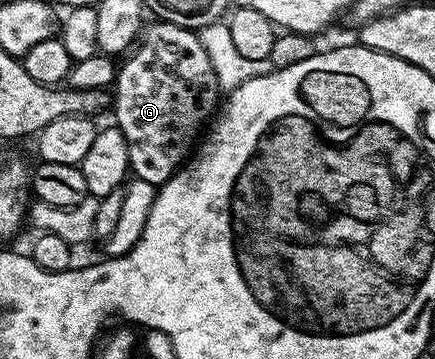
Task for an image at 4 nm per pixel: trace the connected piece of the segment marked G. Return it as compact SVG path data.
M156 20L154 24L148 24L142 30L137 48L126 58L128 61L124 65L118 66L113 86L113 109L115 105L114 124L121 135L125 135L130 172L138 180L158 187L164 185L192 156L205 126L212 120L220 104L221 90L213 71L213 63L209 63L209 55L205 55L205 47L201 47L199 42L198 32L177 27L168 21Z

